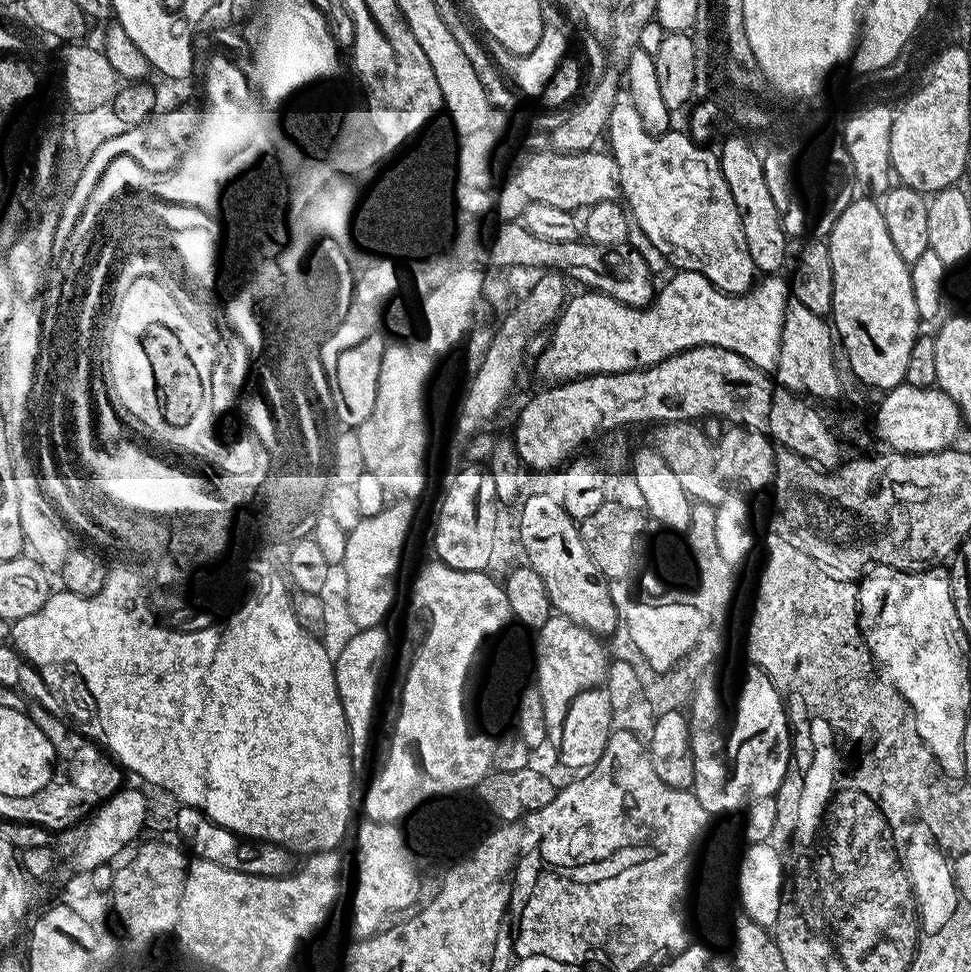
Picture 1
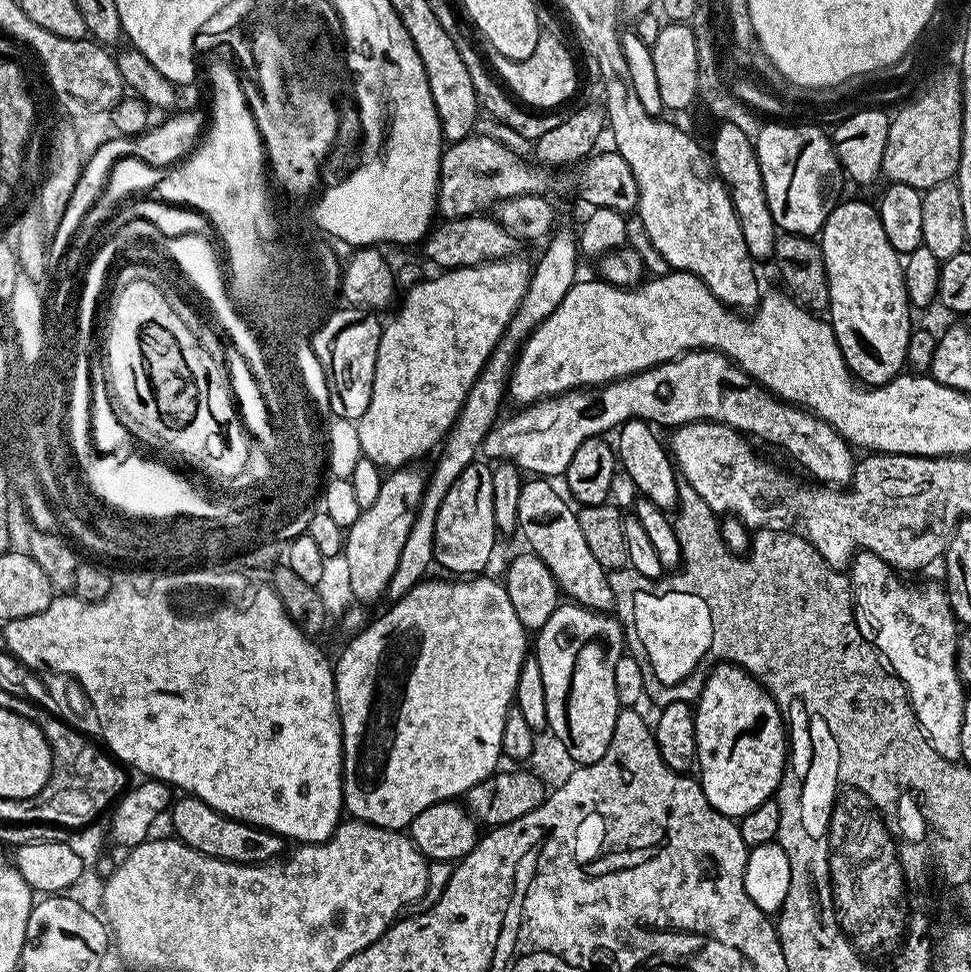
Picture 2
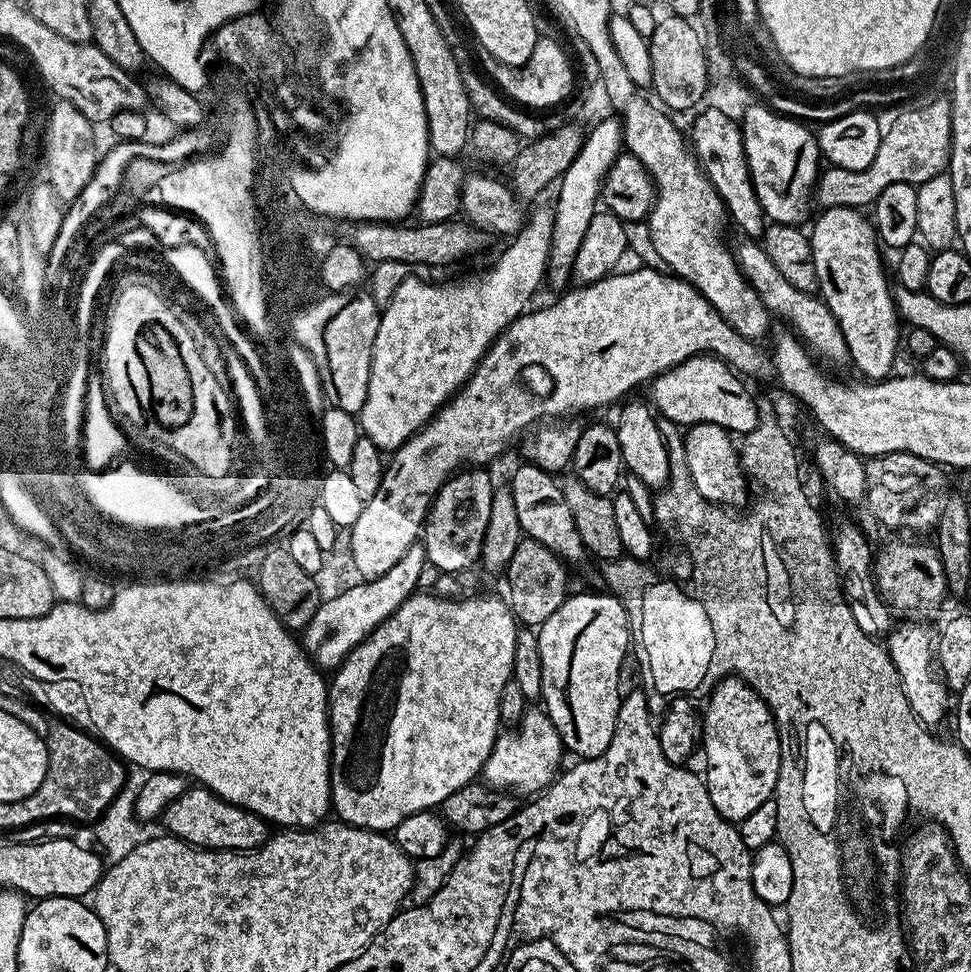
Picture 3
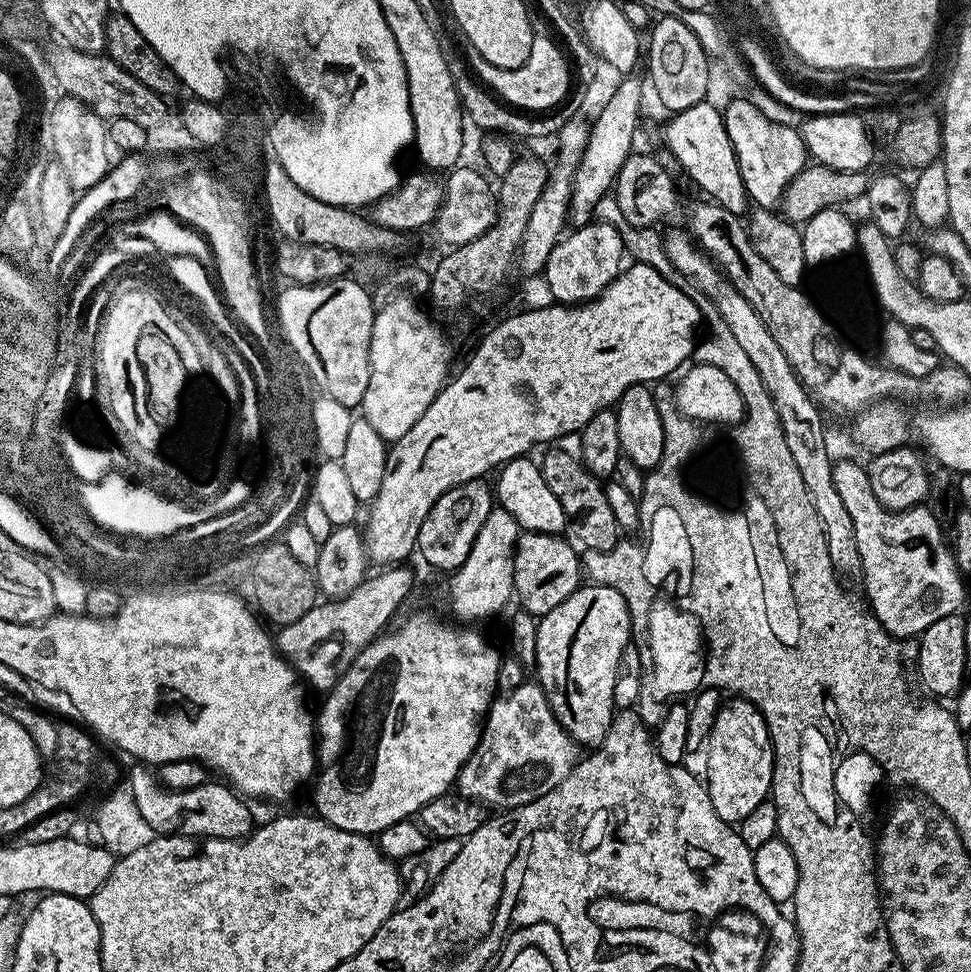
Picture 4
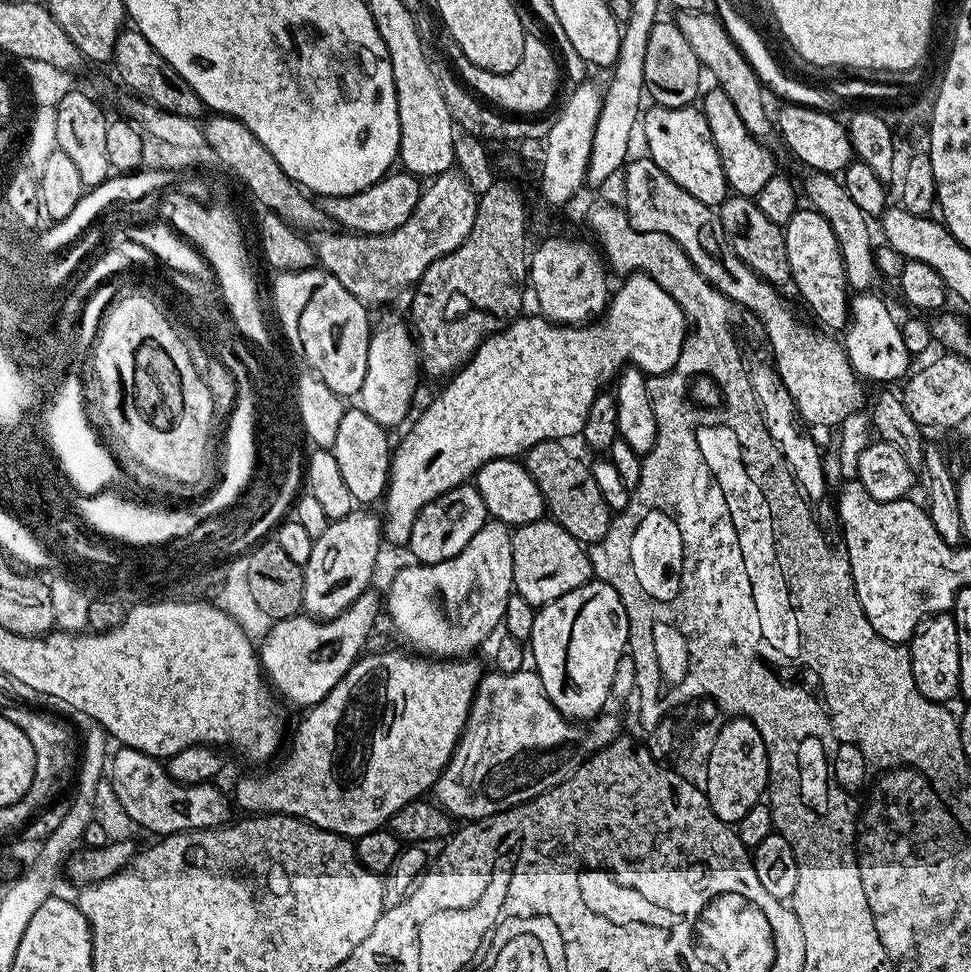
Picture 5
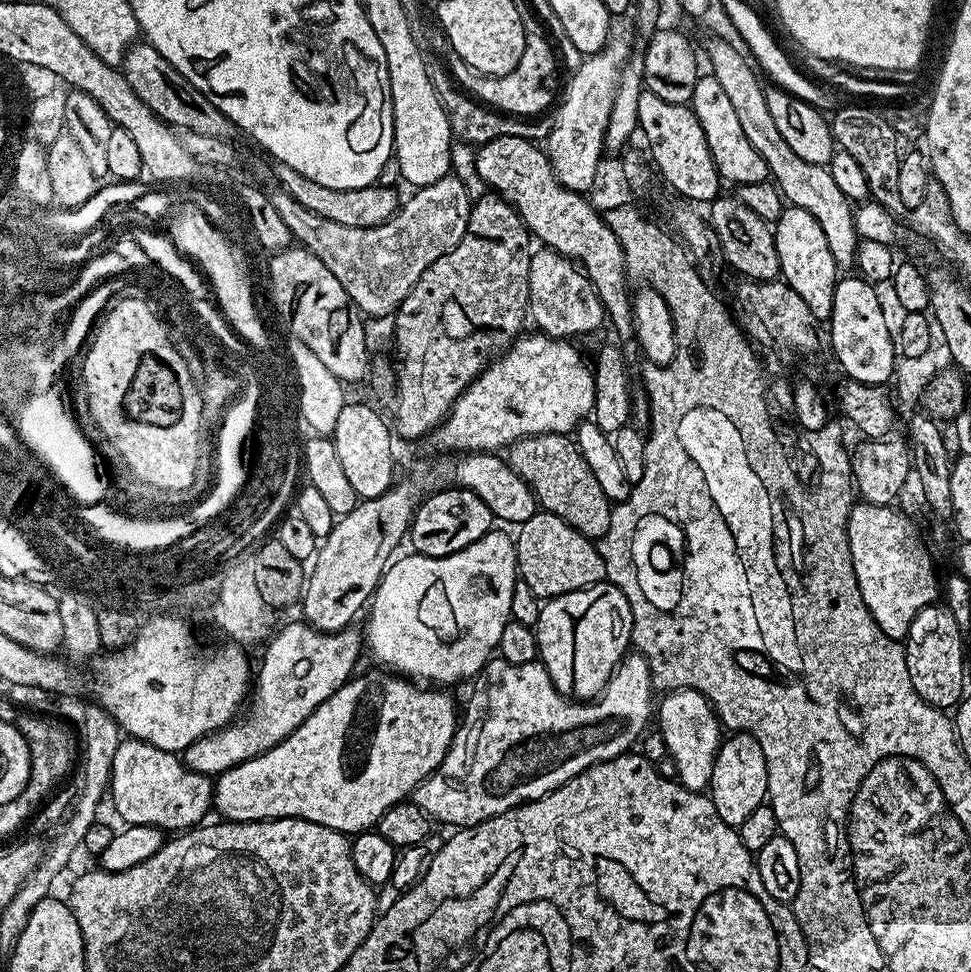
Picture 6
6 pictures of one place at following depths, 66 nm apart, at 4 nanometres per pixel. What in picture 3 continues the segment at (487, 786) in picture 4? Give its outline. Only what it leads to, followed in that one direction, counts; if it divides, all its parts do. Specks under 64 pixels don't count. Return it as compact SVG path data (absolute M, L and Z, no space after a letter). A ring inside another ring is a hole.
M525 711L519 725L511 730L501 731L497 735L490 758L486 758L482 769L483 783L490 788L497 788L499 792L515 794L520 798L539 794L556 779L561 771L560 755L565 755L565 752L558 730L553 726L547 712Z

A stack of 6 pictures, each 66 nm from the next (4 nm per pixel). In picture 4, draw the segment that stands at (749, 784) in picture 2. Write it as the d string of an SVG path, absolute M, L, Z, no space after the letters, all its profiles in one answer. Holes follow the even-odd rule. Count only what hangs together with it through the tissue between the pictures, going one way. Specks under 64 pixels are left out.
M732 698L729 704L724 704L716 712L716 717L712 720L712 733L708 736L708 780L706 776L706 787L710 794L710 802L714 802L714 810L718 810L718 818L728 821L729 824L736 826L742 821L759 803L767 801L770 794L768 791L774 788L772 782L772 739L768 736L768 727L762 718L762 714L753 704L743 698Z

